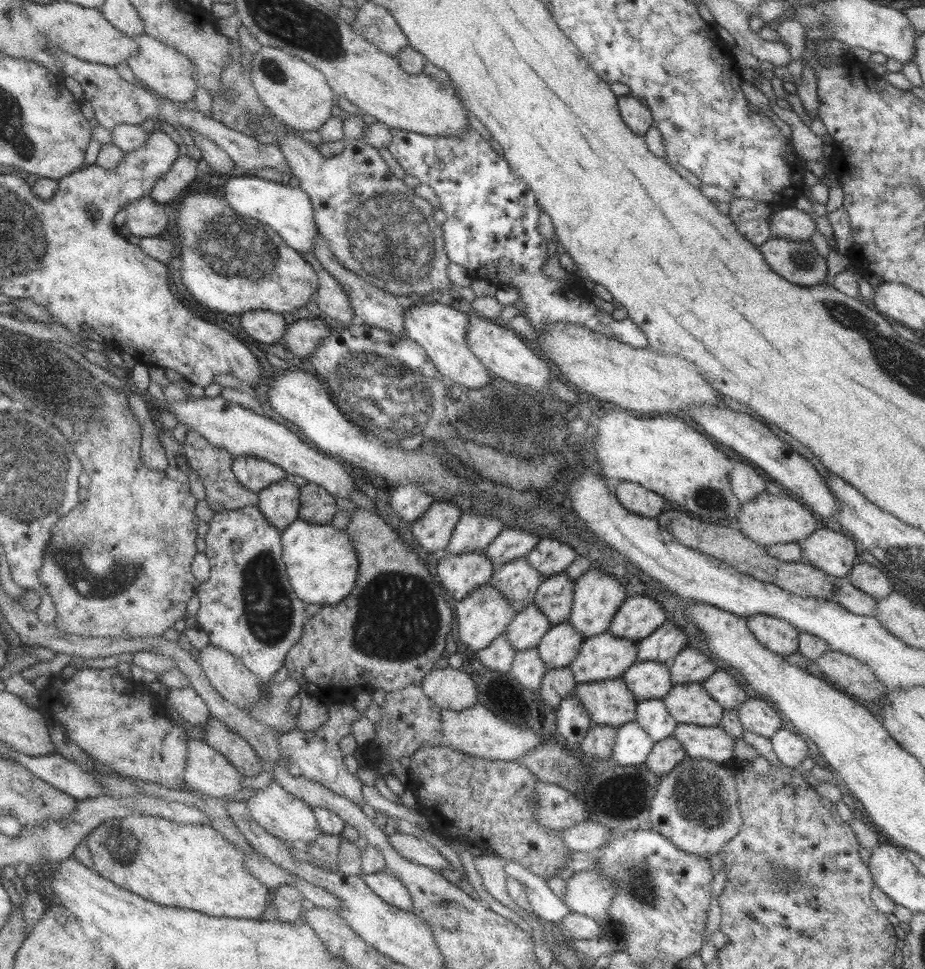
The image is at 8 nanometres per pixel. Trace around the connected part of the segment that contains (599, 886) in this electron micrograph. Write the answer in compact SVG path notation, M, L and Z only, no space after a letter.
M592 868L575 872L566 880L566 892L561 900L571 912L584 914L599 924L611 927L610 904L615 892L613 883Z

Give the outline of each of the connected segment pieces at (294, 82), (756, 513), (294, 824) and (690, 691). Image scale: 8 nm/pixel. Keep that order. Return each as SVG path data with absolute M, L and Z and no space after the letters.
M262 47L254 55L251 75L252 83L264 106L286 126L299 131L318 131L332 116L336 94L323 72L304 60L290 56L280 48Z
M768 491L750 499L742 505L737 520L740 531L754 543L764 548L773 547L774 544L789 544L790 542L801 542L805 540L820 523L812 514L812 510L802 506L793 495L786 493L774 495Z
M274 780L268 787L256 790L254 795L250 796L248 802L248 810L250 816L262 826L262 828L270 833L273 837L279 838L289 845L293 840L304 840L307 846L318 836L322 835L322 829L318 826L312 807L300 800L300 798L290 794L278 781Z
M702 683L674 685L663 701L670 716L679 723L713 727L719 726L723 717L723 706L710 696Z

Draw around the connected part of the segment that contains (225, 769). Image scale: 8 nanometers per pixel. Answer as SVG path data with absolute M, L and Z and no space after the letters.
M188 737L187 744L184 780L189 788L215 797L230 797L242 789L242 774L226 756L206 741Z

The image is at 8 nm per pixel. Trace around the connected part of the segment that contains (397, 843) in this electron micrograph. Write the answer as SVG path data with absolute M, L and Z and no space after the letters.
M396 831L388 836L390 845L398 851L398 855L422 866L433 868L442 873L445 869L451 868L449 862L442 856L434 846L425 839L416 835L403 834Z

